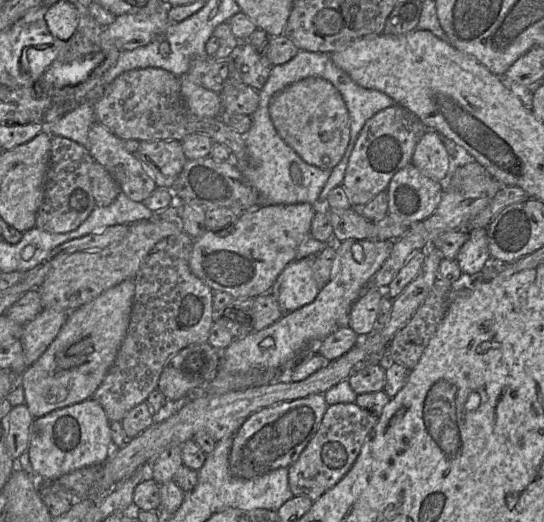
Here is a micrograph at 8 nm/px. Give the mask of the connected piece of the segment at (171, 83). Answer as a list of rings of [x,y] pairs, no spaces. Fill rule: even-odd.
[[[148,67],[123,72],[106,86],[102,97],[95,102],[94,110],[97,121],[123,141],[174,139],[181,142],[186,136],[199,133],[226,146],[235,165],[248,162],[242,134],[224,124],[218,117],[195,115],[181,96],[179,77],[164,69]]]

